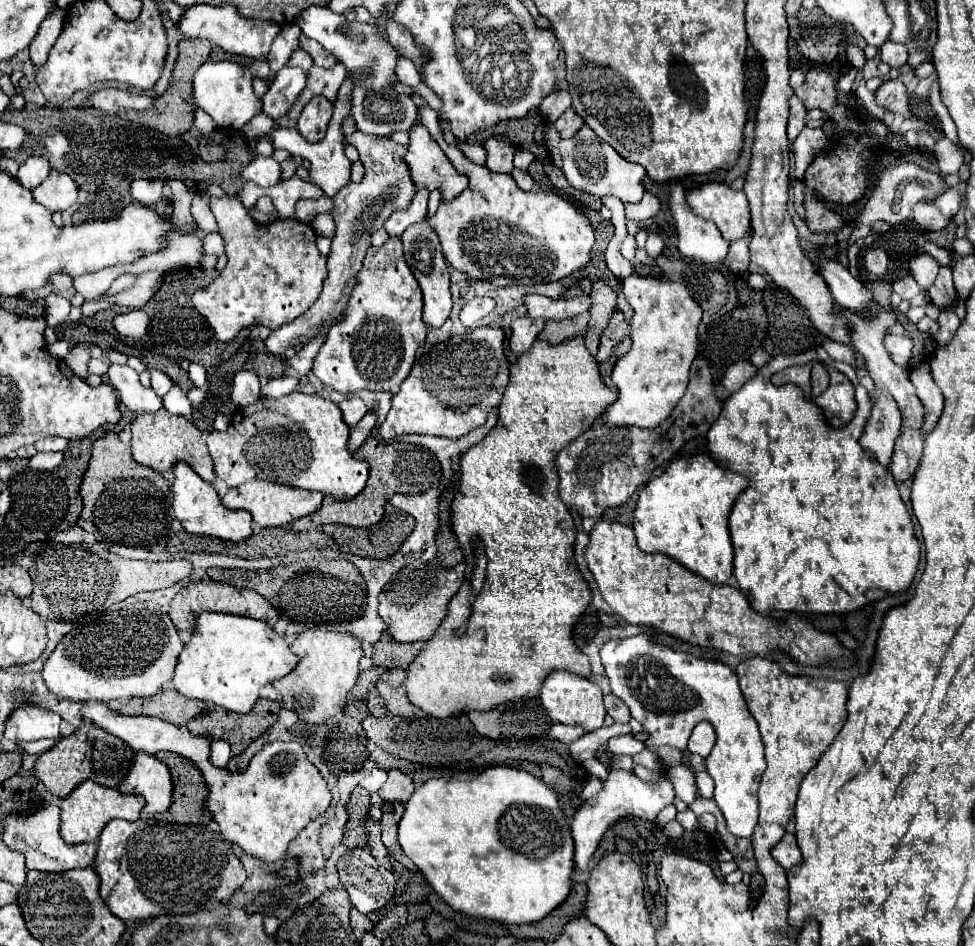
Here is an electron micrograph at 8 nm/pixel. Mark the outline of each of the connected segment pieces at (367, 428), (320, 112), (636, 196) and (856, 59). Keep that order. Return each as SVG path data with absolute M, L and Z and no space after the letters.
M367 413L367 415L365 415L365 417L351 429L351 433L349 433L349 441L347 441L349 451L355 451L355 449L361 447L361 443L369 437L371 429L375 427L375 423L377 423L377 417L375 417L373 413Z
M313 97L305 105L301 117L297 119L297 129L303 135L303 139L309 143L321 141L325 137L325 129L331 119L331 113L333 113L333 103L329 99Z
M583 127L571 139L561 139L559 151L563 157L563 175L567 177L573 189L595 195L595 197L613 195L621 199L623 203L641 201L645 169L639 163L629 163L627 159L623 159L609 143L605 143L603 139L597 139L597 135L593 135L589 127Z
M847 45L847 49L845 49L845 53L847 53L847 61L853 65L853 67L863 67L863 63L865 63L865 55L863 55L863 51L857 47L857 45Z

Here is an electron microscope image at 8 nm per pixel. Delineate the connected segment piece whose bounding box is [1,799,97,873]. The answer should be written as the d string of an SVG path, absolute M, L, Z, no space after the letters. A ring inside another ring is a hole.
M45 799L33 815L9 815L5 819L5 831L1 835L7 847L13 851L21 851L27 859L27 869L37 869L37 871L49 871L49 873L59 873L59 871L69 871L69 869L81 869L93 863L97 843L79 843L77 847L65 843L59 835L59 807Z

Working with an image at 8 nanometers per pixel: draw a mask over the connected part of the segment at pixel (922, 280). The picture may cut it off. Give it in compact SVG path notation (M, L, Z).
M921 255L919 259L911 261L911 275L923 291L929 289L929 285L935 281L937 273L939 273L939 263L931 255Z

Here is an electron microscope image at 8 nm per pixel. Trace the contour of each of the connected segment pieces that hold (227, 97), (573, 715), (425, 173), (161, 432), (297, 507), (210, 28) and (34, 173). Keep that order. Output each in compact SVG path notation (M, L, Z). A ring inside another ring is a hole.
M207 61L193 75L193 103L207 111L219 127L241 129L259 111L259 97L251 87L251 73L231 61Z
M563 669L551 671L543 679L539 699L553 721L563 723L563 725L583 725L587 731L599 729L603 725L603 719L607 713L603 707L603 693L601 693L599 685L589 681L587 677L581 677L581 675L563 671Z
M413 125L409 129L409 145L405 161L411 167L413 181L417 189L427 187L429 191L441 189L445 201L451 201L467 187L467 177L459 175L447 155L441 151L437 141L423 125Z
M159 409L157 413L141 413L135 417L135 421L131 423L131 453L133 459L145 467L151 467L159 473L171 471L173 465L177 461L185 461L187 465L193 467L193 471L203 477L205 481L213 481L215 473L213 473L213 461L209 457L207 445L201 439L201 431L195 427L193 421L181 417L181 415L173 415L167 409Z
M253 479L249 483L243 483L241 487L229 489L221 497L221 501L227 509L245 509L245 511L249 511L257 525L283 527L283 525L287 525L287 523L291 523L299 517L315 513L321 507L323 495L319 491L305 491L305 489L295 489L295 487L287 487L287 485L277 485L277 483Z
M199 3L199 5L193 5L193 7L185 9L185 15L177 21L177 31L183 37L209 39L213 45L221 47L227 53L237 53L237 55L247 55L247 57L255 57L255 59L265 59L273 39L279 33L279 25L273 23L273 21L259 21L259 19L243 17L243 15L239 15L235 11L233 5L211 7L211 5Z
M29 157L21 167L19 167L19 173L17 173L17 181L27 187L29 191L33 191L35 187L39 187L47 175L49 175L49 161L43 159L43 157Z

